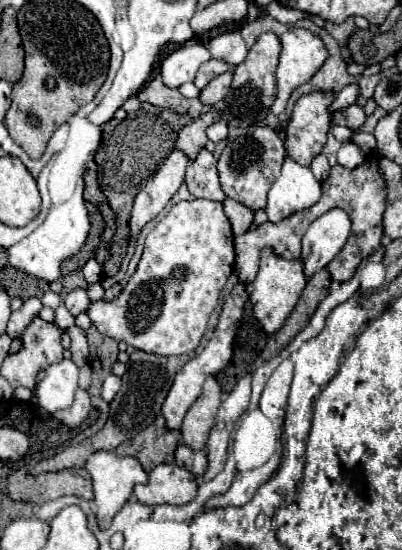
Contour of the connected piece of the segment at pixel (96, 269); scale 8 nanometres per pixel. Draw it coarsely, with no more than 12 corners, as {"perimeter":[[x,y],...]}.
{"perimeter":[[96,259],[84,265],[82,273],[88,283],[102,279],[102,267]]}

